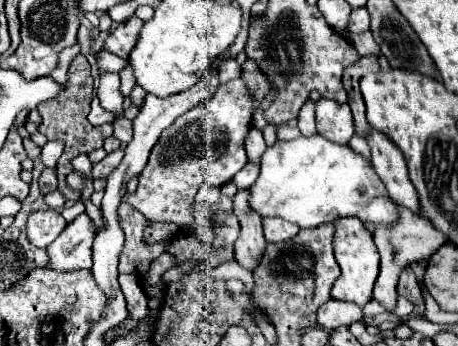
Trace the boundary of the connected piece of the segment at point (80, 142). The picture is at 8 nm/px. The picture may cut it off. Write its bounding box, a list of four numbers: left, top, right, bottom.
[37,55,113,201]

